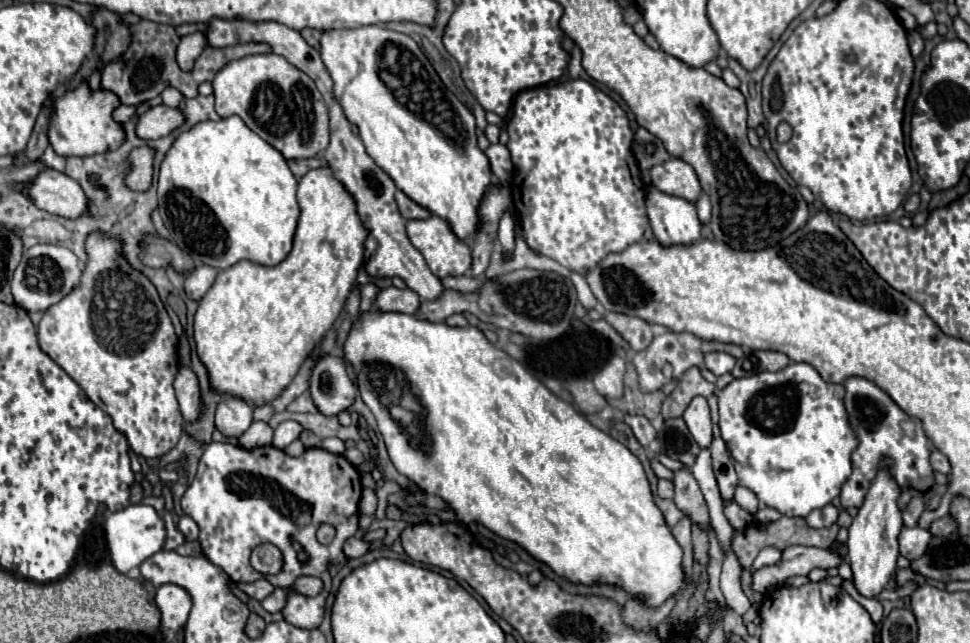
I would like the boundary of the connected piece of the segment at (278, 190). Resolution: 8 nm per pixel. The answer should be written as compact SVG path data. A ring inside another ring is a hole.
M240 116L204 120L182 132L160 164L158 176L158 212L170 232L172 242L196 264L230 268L240 260L274 266L292 250L292 238L298 222L298 180L290 172L284 156L252 132Z

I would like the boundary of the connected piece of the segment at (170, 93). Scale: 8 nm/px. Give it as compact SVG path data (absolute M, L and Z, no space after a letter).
M168 86L168 88L162 92L162 98L164 98L164 104L170 106L170 108L178 108L180 102L184 100L182 92L176 90L176 88L172 88L172 86Z

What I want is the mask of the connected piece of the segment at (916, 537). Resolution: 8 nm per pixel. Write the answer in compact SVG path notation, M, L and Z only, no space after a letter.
M914 526L914 528L902 528L900 534L898 534L898 546L900 546L900 554L908 560L914 560L914 558L920 558L924 552L926 552L926 546L930 542L930 532L920 528L920 526Z

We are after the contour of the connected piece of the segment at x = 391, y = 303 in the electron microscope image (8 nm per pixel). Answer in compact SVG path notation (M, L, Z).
M384 288L376 298L376 308L382 312L404 312L404 314L418 314L420 310L420 296L410 288Z

